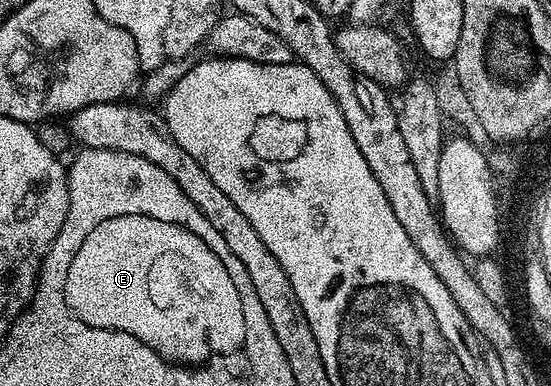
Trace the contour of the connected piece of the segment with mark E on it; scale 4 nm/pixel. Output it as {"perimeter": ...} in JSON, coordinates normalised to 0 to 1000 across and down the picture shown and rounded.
{"perimeter":[[[230,560],[216,570],[196,570],[180,578],[158,619],[143,619],[143,650],[129,650],[129,692],[114,692],[114,811],[140,811],[154,832],[180,850],[203,850],[212,863],[229,855],[243,858],[252,876],[274,889],[274,899],[289,899],[296,920],[318,920],[318,930],[368,930],[376,909],[412,909],[419,889],[434,889],[441,878],[441,826],[434,826],[434,775],[426,775],[426,744],[419,744],[419,723],[412,723],[412,702],[397,692],[397,671],[361,630],[361,619],[347,619],[339,598],[325,598],[325,588],[303,588],[303,578],[274,578],[274,567],[234,567]]]}

